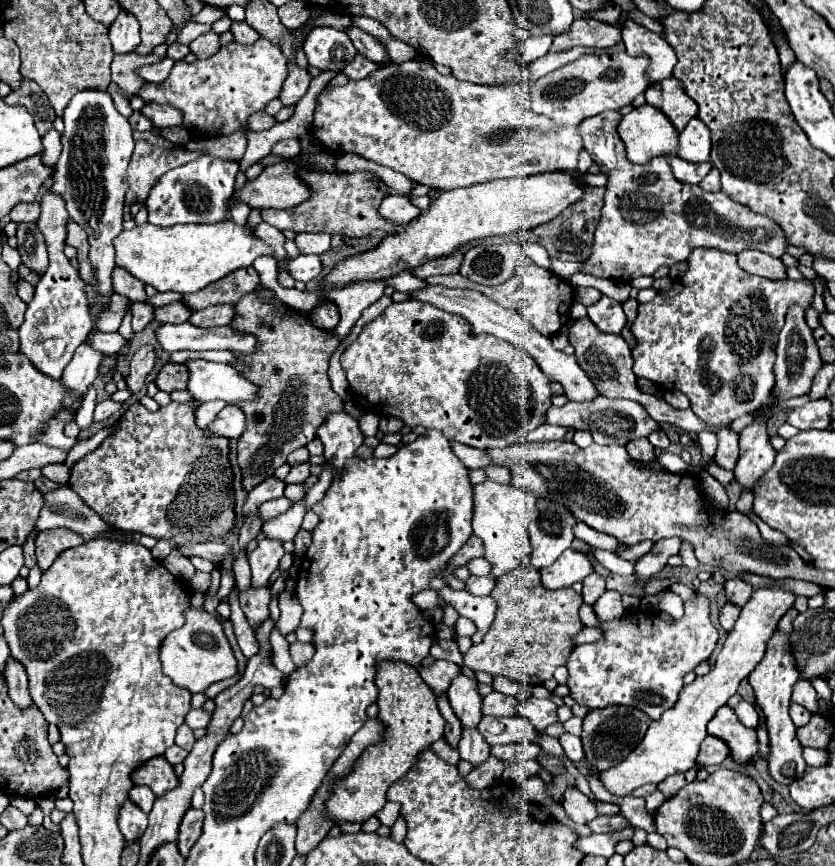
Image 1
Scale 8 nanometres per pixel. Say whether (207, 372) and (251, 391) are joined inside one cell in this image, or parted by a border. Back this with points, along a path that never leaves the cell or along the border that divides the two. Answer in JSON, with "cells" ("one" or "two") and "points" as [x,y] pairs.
{"cells":"one","points":[[229,385]]}

